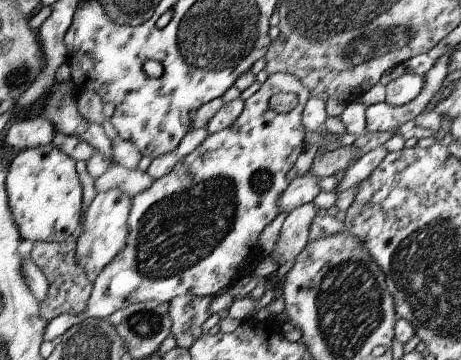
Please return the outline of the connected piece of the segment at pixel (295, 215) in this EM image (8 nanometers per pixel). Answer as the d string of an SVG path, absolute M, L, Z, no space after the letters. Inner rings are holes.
M305 203L297 209L293 209L281 225L277 247L269 255L269 259L275 259L279 265L295 259L303 251L303 247L309 243L309 227L311 227L313 219L317 217L315 215L317 211L319 209L313 203Z

